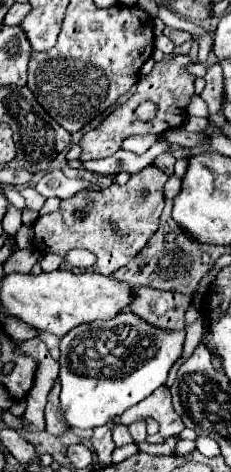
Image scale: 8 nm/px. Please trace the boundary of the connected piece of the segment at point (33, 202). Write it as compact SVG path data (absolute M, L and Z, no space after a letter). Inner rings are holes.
M29 186L29 188L21 190L21 194L23 194L23 198L27 200L27 208L29 208L29 210L35 210L35 212L39 212L39 210L41 210L41 206L43 206L45 198L43 198L43 196L33 188L33 186Z

